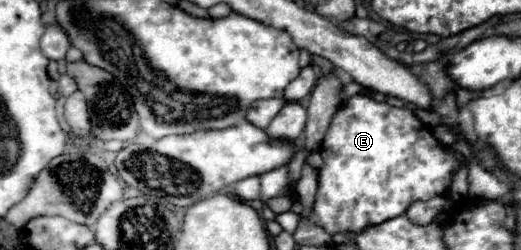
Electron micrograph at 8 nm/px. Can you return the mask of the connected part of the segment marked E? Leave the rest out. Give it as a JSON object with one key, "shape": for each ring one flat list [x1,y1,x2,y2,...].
{"shape":[[363,94,349,98,335,114,321,148,321,156,323,168,319,172,319,190,311,220,329,234,347,230,361,232,365,226,381,224,389,218,405,214,415,200,445,194,451,184,451,174,459,166,453,154,435,140,435,136,425,124,421,124,411,108,395,108]]}

